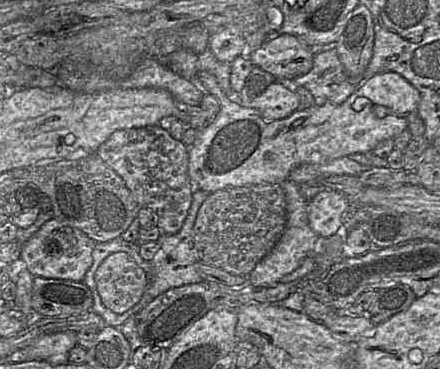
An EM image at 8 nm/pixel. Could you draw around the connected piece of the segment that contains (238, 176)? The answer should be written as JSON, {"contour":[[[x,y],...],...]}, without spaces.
{"contour":[[[201,71],[196,78],[206,93],[214,95],[220,104],[214,120],[200,130],[188,149],[188,171],[193,189],[208,193],[250,184],[281,184],[299,165],[326,163],[353,153],[372,152],[379,142],[394,139],[408,127],[408,116],[417,111],[420,102],[419,91],[410,82],[396,72],[385,71],[364,80],[341,104],[325,102],[306,109],[298,108],[283,119],[267,120],[255,108],[235,102],[234,95],[238,93],[226,95],[210,72]]]}

